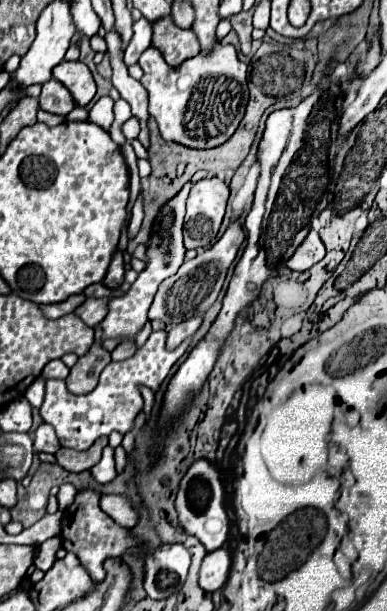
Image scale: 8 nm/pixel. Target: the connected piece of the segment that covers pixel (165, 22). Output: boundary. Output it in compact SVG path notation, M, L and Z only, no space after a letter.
M161 18L153 24L153 46L159 48L171 66L179 66L183 60L199 52L199 42L191 30L183 30L173 20Z

